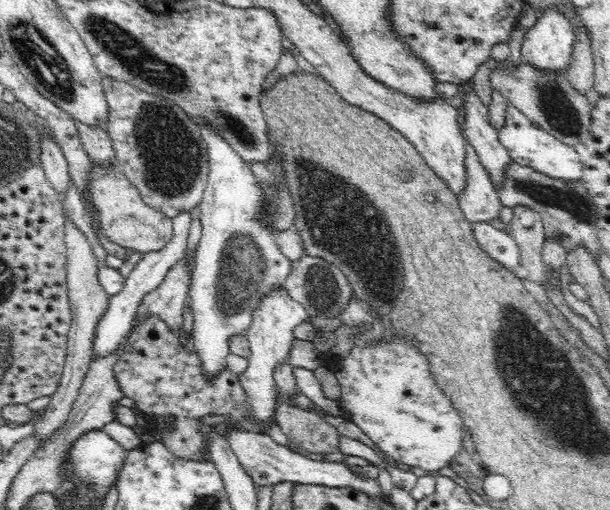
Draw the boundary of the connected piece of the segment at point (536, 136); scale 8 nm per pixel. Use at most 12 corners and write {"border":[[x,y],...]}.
{"border":[[508,104],[511,161],[561,180],[583,174],[575,146]]}

